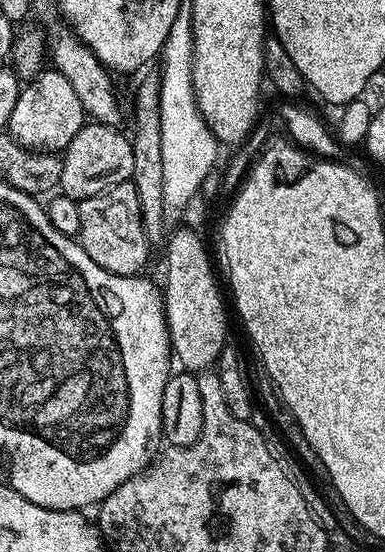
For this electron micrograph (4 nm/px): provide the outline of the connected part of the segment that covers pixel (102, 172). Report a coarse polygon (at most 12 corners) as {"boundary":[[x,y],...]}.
{"boundary":[[87,123],[60,154],[79,202],[132,181],[132,143]]}

